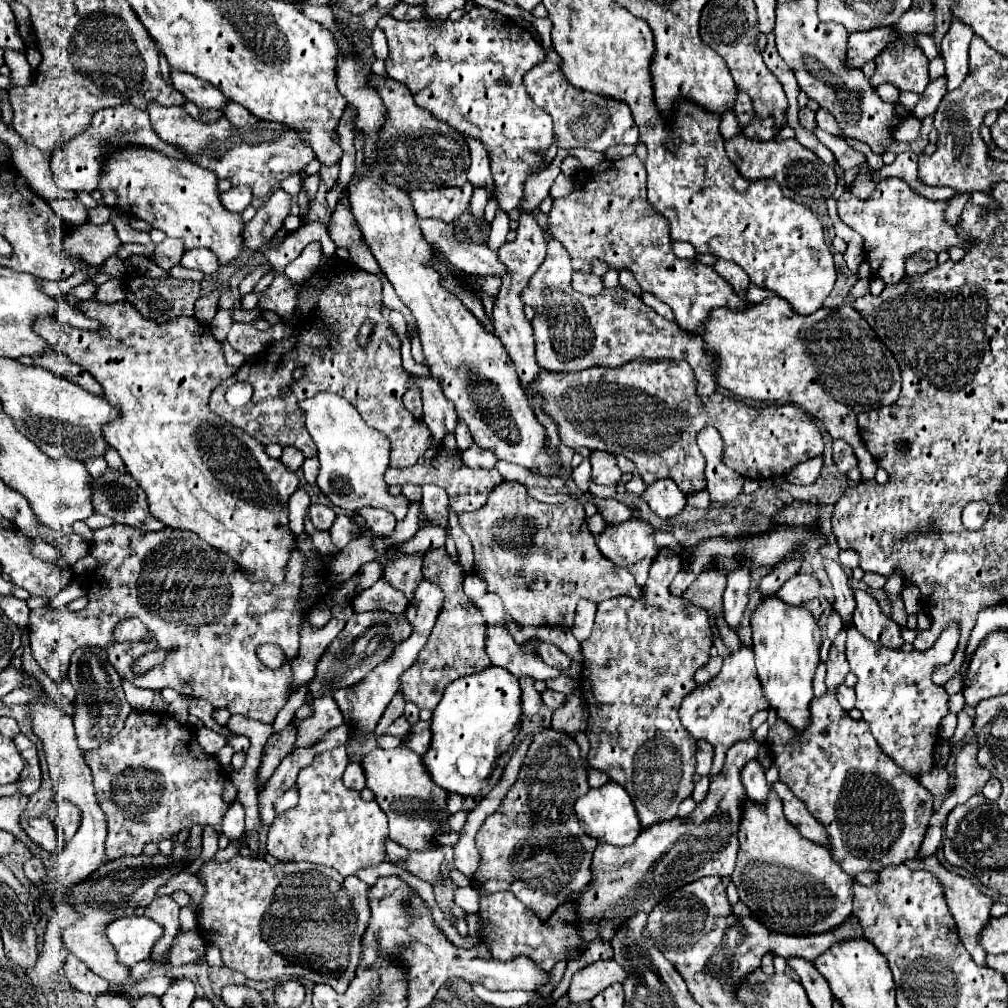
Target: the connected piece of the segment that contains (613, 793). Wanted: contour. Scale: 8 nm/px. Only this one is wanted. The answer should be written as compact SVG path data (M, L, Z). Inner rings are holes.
M606 782L602 788L594 788L588 794L580 796L580 800L576 800L574 808L576 808L578 820L584 828L584 832L588 832L588 836L592 836L604 844L628 846L638 838L638 834L642 830L628 792L616 782Z

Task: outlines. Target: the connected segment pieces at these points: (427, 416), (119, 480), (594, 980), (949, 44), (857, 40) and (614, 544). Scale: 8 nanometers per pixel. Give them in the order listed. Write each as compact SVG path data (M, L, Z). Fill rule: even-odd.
M412 376L412 386L418 386L422 390L422 400L424 400L424 418L422 420L424 420L424 424L432 432L432 444L430 444L430 448L440 446L442 438L446 434L452 434L454 428L456 428L456 422L458 422L456 412L452 408L452 402L448 402L448 398L444 396L442 386L440 386L440 382L436 378L418 378L418 376Z
M106 468L106 472L100 478L94 478L92 480L92 504L96 504L98 514L104 514L120 524L128 524L146 532L156 532L164 528L164 524L160 524L160 520L152 518L152 514L148 512L148 498L144 496L144 490L136 484L136 480L128 472Z
M606 960L606 962L596 962L586 966L584 970L576 972L570 984L570 1000L572 1004L578 1002L588 1002L592 1000L596 994L600 994L604 988L612 986L614 982L624 982L624 968L620 968L614 960Z
M952 20L950 30L942 40L942 58L946 62L946 90L954 90L968 74L968 48L972 30L958 20Z
M874 28L868 32L852 32L848 38L848 64L846 68L864 68L866 62L874 60L888 44L896 42L896 32L892 28Z
M632 520L608 526L604 534L596 536L602 556L618 568L626 568L638 586L644 586L648 570L658 556L658 546L652 538L652 526L642 520Z

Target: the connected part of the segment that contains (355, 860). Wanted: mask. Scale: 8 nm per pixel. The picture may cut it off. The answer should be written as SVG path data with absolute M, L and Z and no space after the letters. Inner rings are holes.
M336 748L316 756L310 766L300 770L296 782L300 790L300 802L296 808L276 816L274 824L270 826L270 856L282 862L308 860L314 864L330 866L344 876L356 874L360 868L382 862L384 842L388 838L388 820L374 800L364 802L358 792L352 792L342 784L342 772L346 766L346 750Z

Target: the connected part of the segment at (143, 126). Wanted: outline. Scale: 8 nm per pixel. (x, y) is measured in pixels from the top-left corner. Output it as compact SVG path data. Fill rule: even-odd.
M122 104L120 108L102 108L100 112L96 112L96 116L92 116L92 124L88 124L88 128L72 138L72 140L64 140L64 144L60 144L60 148L54 152L52 156L52 176L58 188L62 190L84 190L84 192L92 192L98 188L100 182L100 162L104 160L104 154L108 150L106 140L114 142L114 144L140 144L140 146L150 146L156 148L160 152L164 152L170 158L182 160L184 154L180 150L176 150L170 144L164 144L156 132L150 126L148 120L148 112L140 110L140 108L132 108L132 104ZM132 124L136 124L136 132L132 128Z

